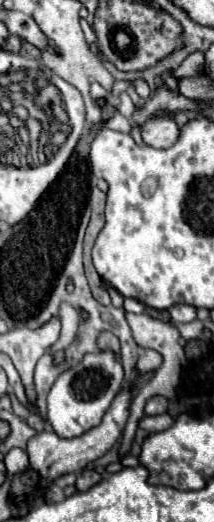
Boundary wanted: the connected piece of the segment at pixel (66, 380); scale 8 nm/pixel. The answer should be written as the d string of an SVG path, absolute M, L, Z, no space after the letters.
M111 350L85 354L81 362L59 374L47 396L47 422L61 438L77 438L95 428L115 394L123 388L123 366Z

